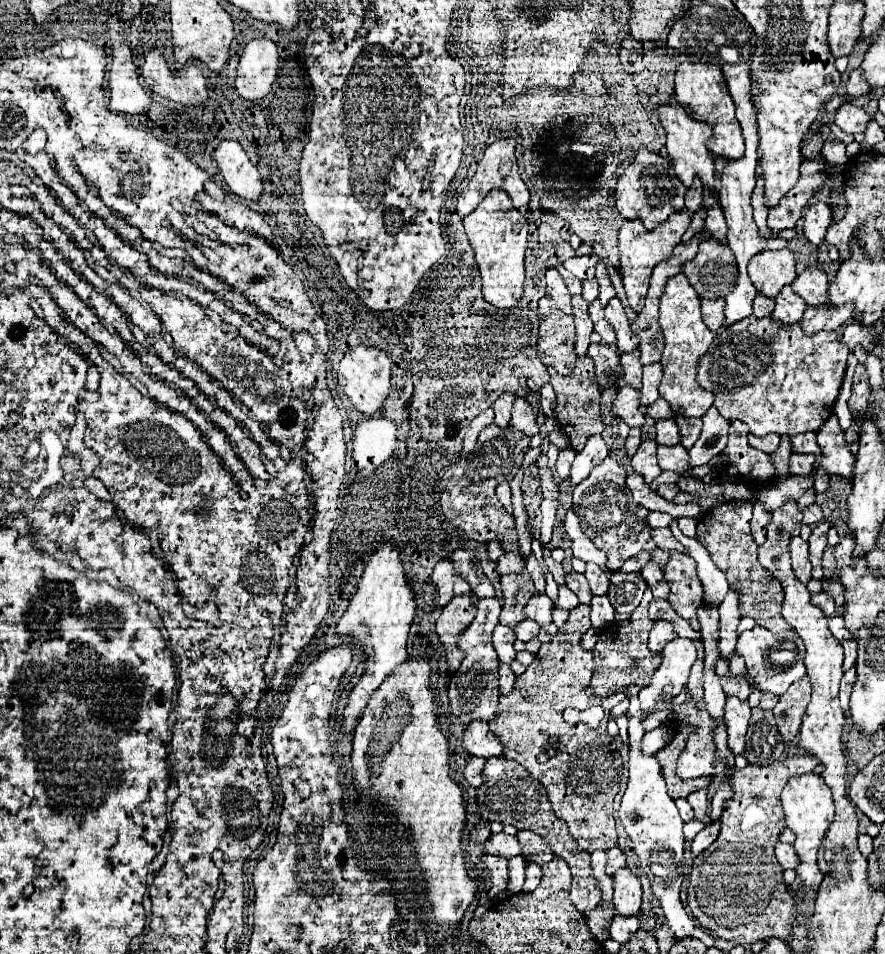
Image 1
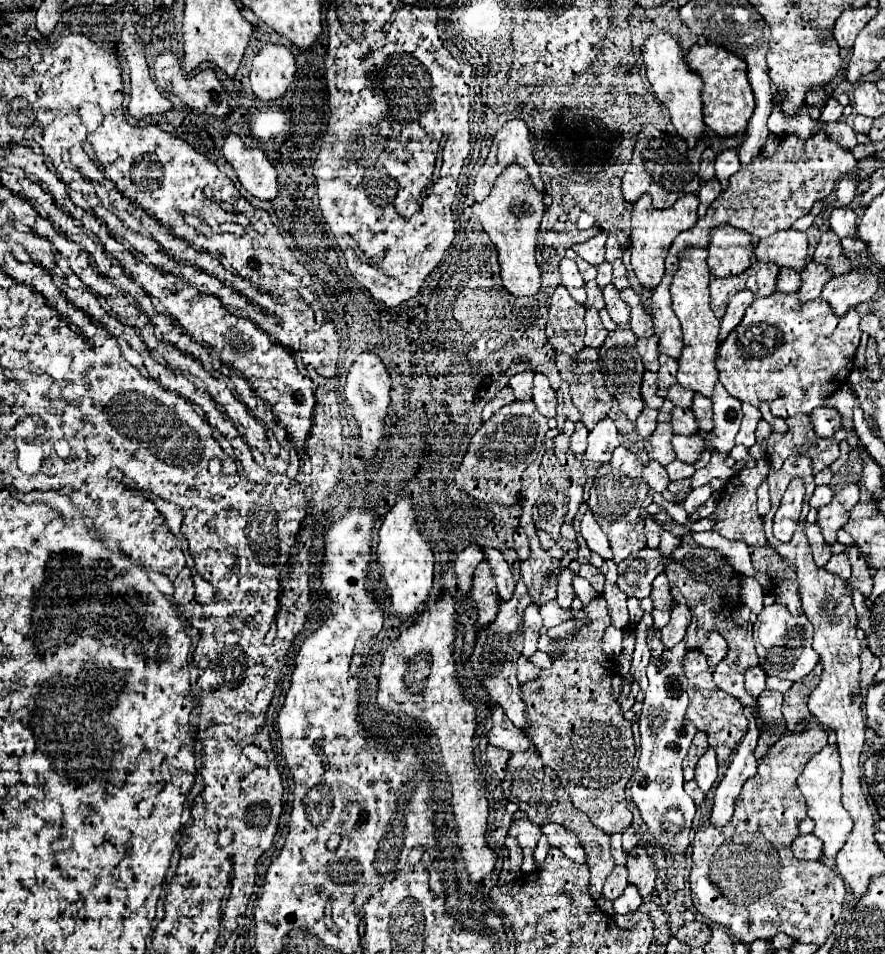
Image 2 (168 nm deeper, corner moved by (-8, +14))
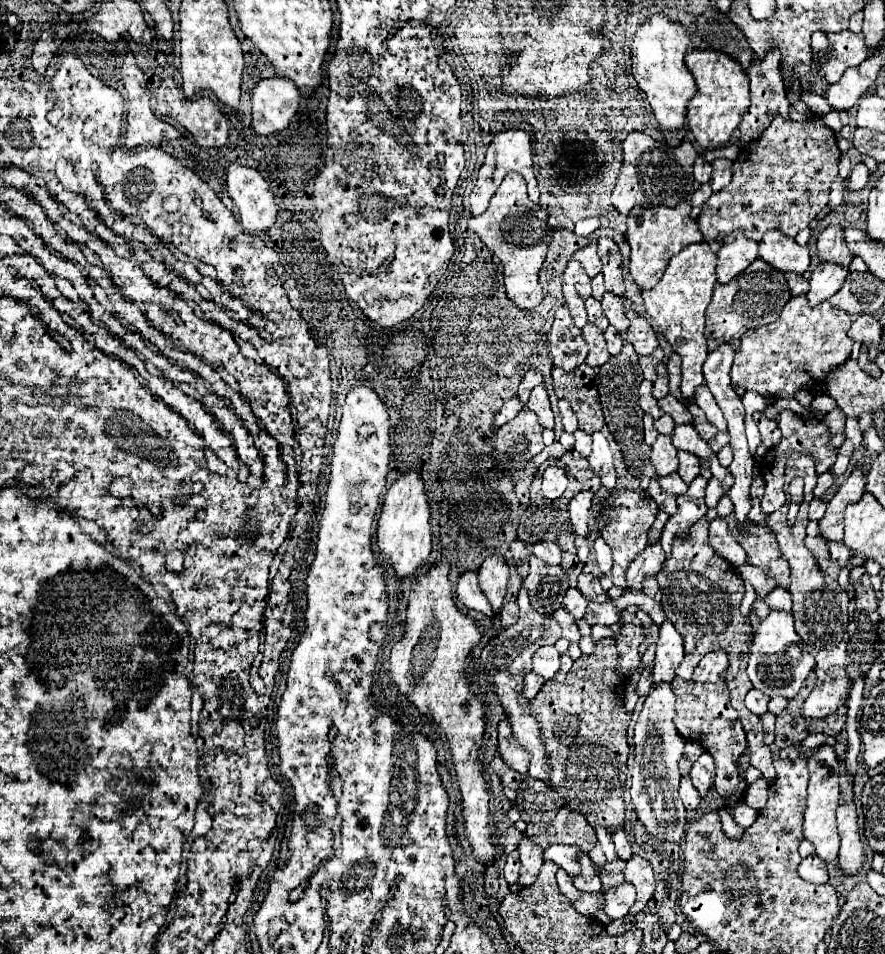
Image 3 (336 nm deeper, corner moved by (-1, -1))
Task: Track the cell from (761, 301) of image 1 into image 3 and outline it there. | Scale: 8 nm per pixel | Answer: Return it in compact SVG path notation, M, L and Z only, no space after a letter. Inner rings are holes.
M787 274L787 284L789 284L789 290L793 296L805 294L809 290L809 282L799 274Z

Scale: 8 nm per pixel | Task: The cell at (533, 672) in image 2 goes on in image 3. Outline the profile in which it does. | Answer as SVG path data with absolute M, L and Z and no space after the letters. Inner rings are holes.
M535 672L525 674L525 680L523 680L523 692L521 692L521 694L523 694L527 700L535 698L535 696L537 696L537 692L541 690L543 682L545 682L545 680L543 680L539 674L535 674Z

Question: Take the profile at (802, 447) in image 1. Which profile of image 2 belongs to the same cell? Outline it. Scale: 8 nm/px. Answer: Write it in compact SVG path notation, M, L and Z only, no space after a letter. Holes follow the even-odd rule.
M816 407L810 419L818 437L834 437L834 433L842 427L842 417L832 407Z

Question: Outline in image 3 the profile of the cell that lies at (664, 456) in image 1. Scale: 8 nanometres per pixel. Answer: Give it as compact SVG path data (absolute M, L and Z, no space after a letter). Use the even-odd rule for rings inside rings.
M679 452L677 458L679 458L679 470L677 470L679 476L681 476L687 484L691 484L691 482L699 476L699 472L701 472L699 458L693 456L691 452Z

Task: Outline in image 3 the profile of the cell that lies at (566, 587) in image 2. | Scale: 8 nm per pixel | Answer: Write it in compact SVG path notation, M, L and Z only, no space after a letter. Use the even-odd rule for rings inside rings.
M569 588L565 598L563 598L563 610L567 610L573 618L583 618L585 616L585 608L587 608L587 600L583 598L583 594L577 588Z

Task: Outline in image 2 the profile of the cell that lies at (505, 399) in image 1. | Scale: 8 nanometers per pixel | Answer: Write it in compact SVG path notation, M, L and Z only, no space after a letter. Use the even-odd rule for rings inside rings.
M534 371L516 373L510 379L510 387L514 389L516 399L530 399L532 397L532 379L534 379Z

